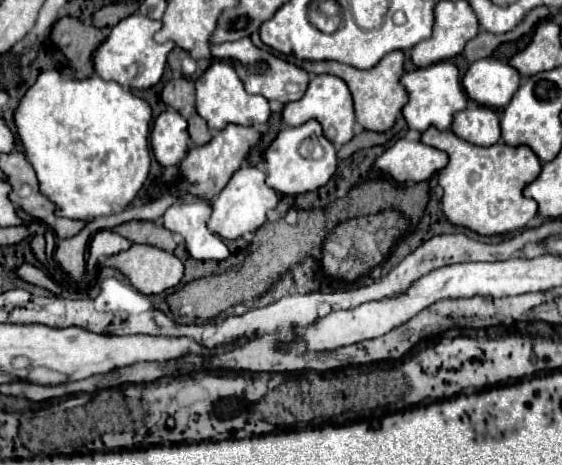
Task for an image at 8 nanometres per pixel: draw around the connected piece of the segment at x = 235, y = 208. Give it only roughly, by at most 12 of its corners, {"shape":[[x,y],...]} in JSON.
{"shape":[[239,168],[211,202],[207,228],[233,240],[279,202],[265,172]]}

